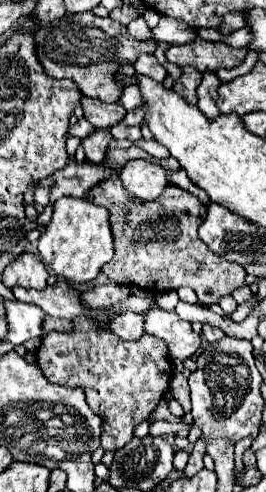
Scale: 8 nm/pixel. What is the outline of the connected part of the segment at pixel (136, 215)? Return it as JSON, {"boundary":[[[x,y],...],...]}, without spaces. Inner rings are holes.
{"boundary":[[[115,176],[95,186],[87,200],[105,206],[111,212],[115,256],[103,266],[103,272],[111,282],[139,286],[151,294],[189,286],[197,292],[201,304],[219,304],[223,296],[245,286],[245,268],[211,254],[211,250],[199,240],[197,226],[203,220],[205,206],[187,190],[169,184],[159,200],[141,202],[131,196],[123,188],[121,178]]]}

